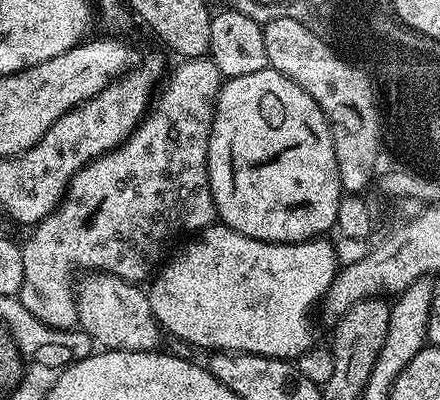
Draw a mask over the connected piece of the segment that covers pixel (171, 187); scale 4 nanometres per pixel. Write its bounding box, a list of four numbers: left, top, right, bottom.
[17,56,224,331]

